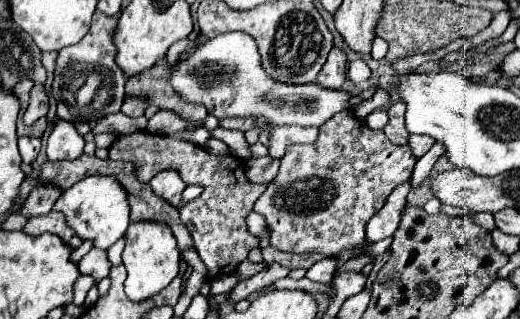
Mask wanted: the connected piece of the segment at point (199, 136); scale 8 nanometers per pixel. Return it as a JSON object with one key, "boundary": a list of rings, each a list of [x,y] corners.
{"boundary":[[[198,128],[194,132],[174,132],[174,134],[168,134],[168,136],[176,136],[176,138],[186,138],[198,146],[204,146],[212,136],[210,136],[210,130],[208,128]]]}

